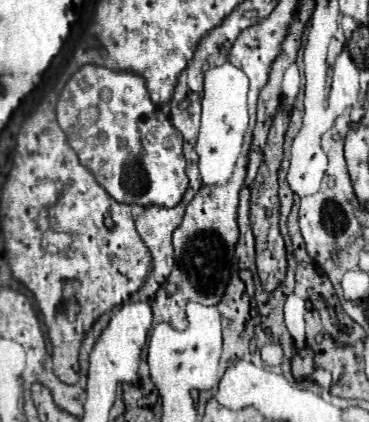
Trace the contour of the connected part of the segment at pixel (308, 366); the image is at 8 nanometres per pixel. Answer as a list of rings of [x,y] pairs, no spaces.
[[[310,347],[300,349],[294,353],[292,357],[292,375],[296,381],[302,381],[306,377],[310,377],[314,371],[314,353]]]

